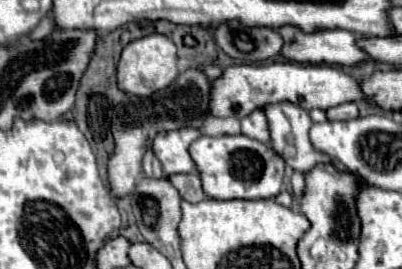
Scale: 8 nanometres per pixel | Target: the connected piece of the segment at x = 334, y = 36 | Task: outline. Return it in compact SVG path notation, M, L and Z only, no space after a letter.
M282 26L276 30L282 40L282 56L292 62L310 62L310 64L334 64L334 66L352 66L362 60L368 60L366 52L356 46L356 34L348 30L316 30L316 32L302 32L298 26Z

